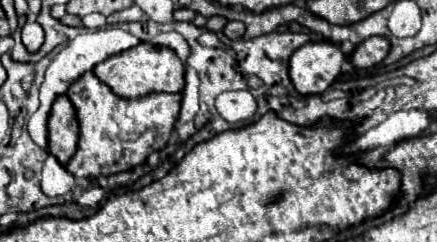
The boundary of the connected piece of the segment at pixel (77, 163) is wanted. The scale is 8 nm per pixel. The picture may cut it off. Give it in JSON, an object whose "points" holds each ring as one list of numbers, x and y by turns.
{"points":[[85,72,77,82,73,82,69,86,67,96,73,102,73,106,77,110,77,118,79,118,79,148,77,148,75,156,69,160,69,164,67,164,69,172,75,178,109,176,109,174,117,174,117,172,123,172,123,170,131,170,131,168,139,166,141,162,145,162,151,152,157,152,167,144,169,134,171,134,171,130,175,126,175,120,179,116,181,98,183,98,179,92,177,94,151,92,147,96,127,100,127,98,117,96,93,72]]}

